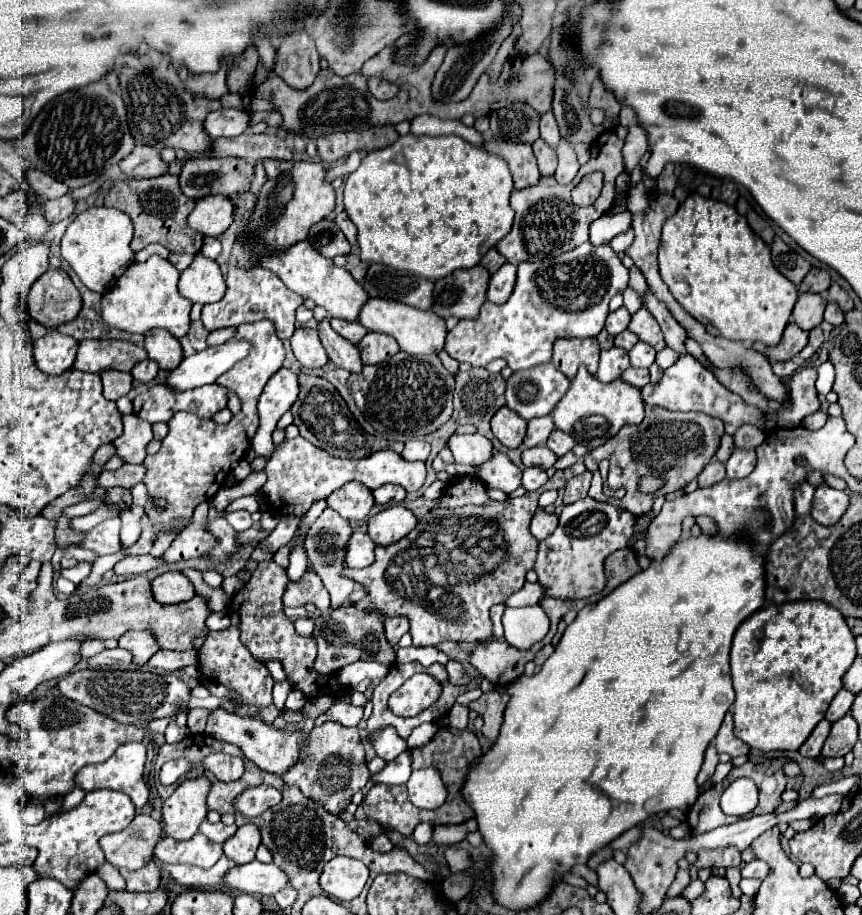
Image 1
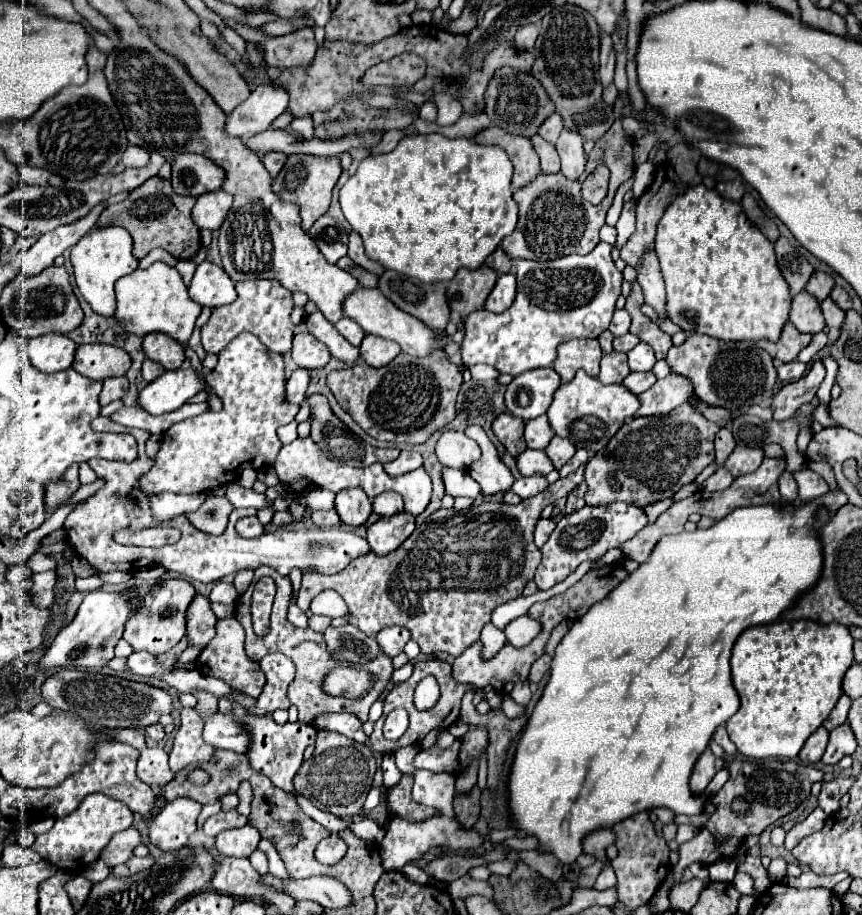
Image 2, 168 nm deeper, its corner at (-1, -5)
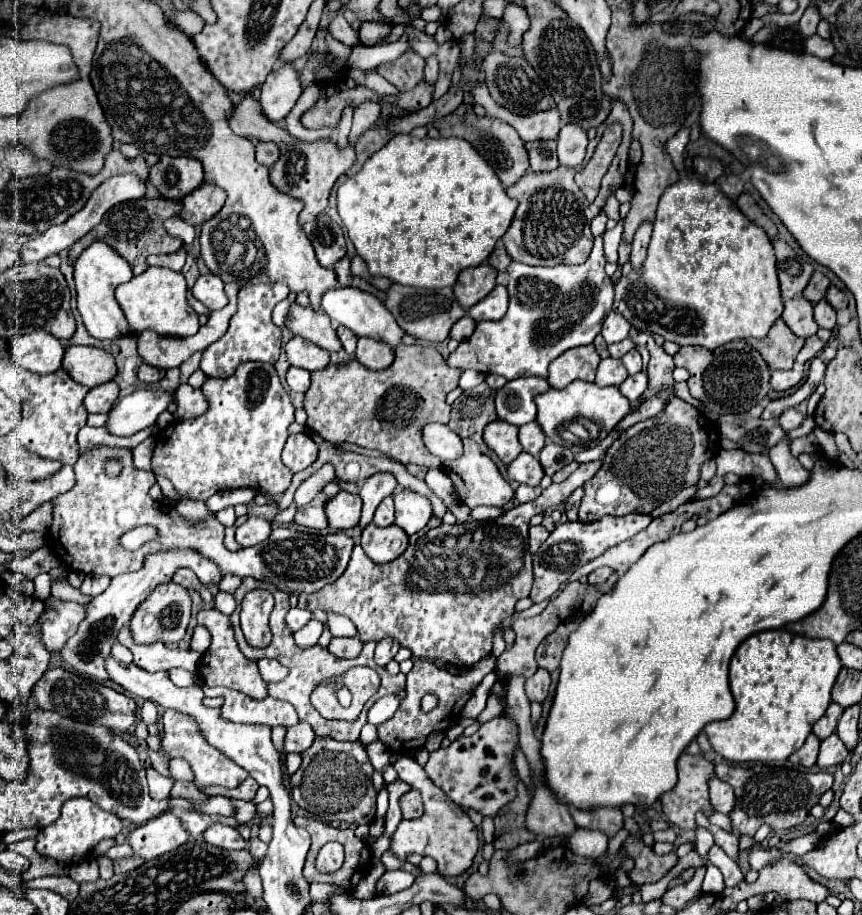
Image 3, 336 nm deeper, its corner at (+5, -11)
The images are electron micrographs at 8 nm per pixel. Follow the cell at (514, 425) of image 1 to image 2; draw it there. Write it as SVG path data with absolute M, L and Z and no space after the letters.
M502 412L492 422L492 432L504 444L504 448L508 450L510 456L516 458L518 454L522 454L526 450L524 420L522 418L516 418L516 416L508 414L508 412Z

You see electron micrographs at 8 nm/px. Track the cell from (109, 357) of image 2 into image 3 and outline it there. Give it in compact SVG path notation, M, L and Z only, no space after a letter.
M66 344L62 368L80 384L94 388L104 382L110 382L116 376L114 356L106 350L92 346L72 346Z

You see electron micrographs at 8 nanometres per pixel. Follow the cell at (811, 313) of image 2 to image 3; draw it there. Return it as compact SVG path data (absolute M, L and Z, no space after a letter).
M804 296L784 302L782 320L796 336L802 336L802 338L814 336L818 330L818 324L812 318L812 304Z

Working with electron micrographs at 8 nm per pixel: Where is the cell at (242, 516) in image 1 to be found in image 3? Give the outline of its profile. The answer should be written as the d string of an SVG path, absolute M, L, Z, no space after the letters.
M250 516L242 526L236 528L236 540L240 546L254 546L264 542L272 532L272 522L262 516Z

